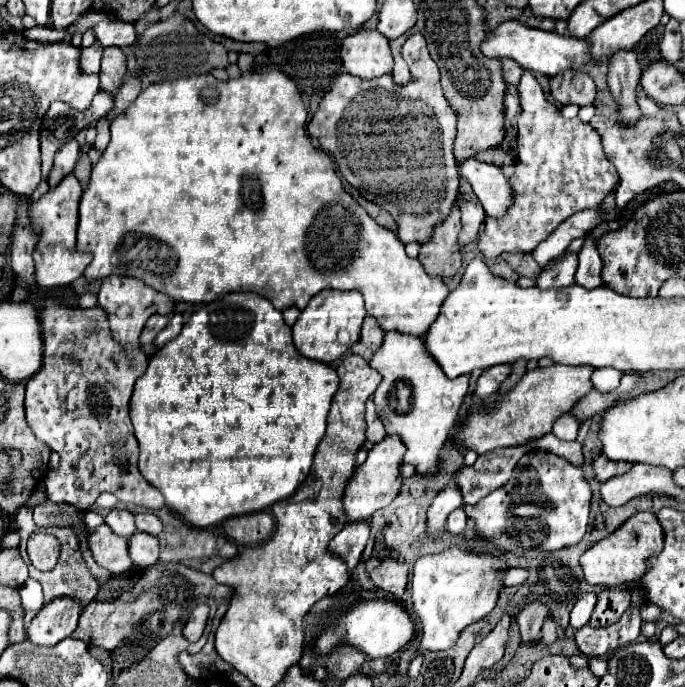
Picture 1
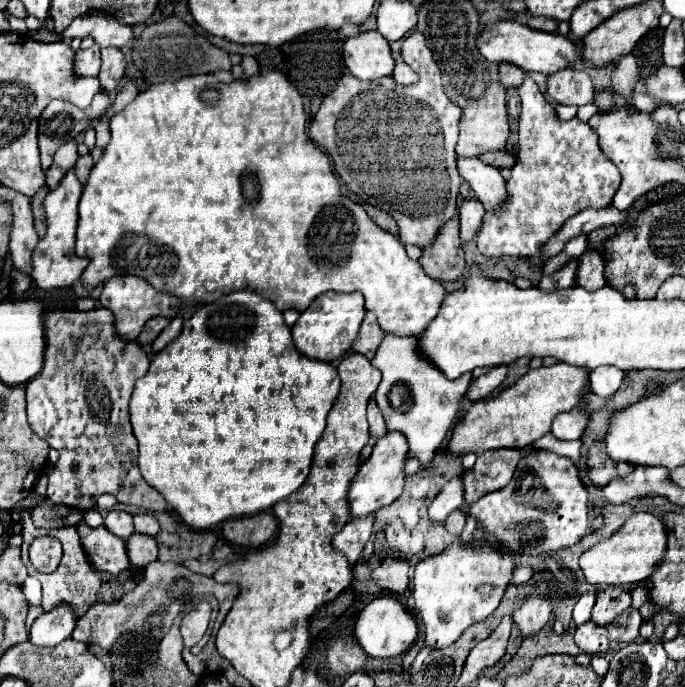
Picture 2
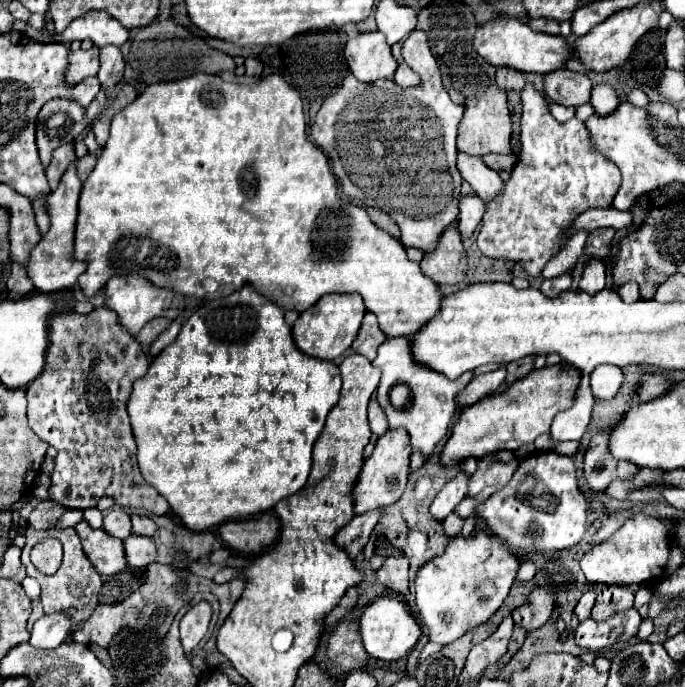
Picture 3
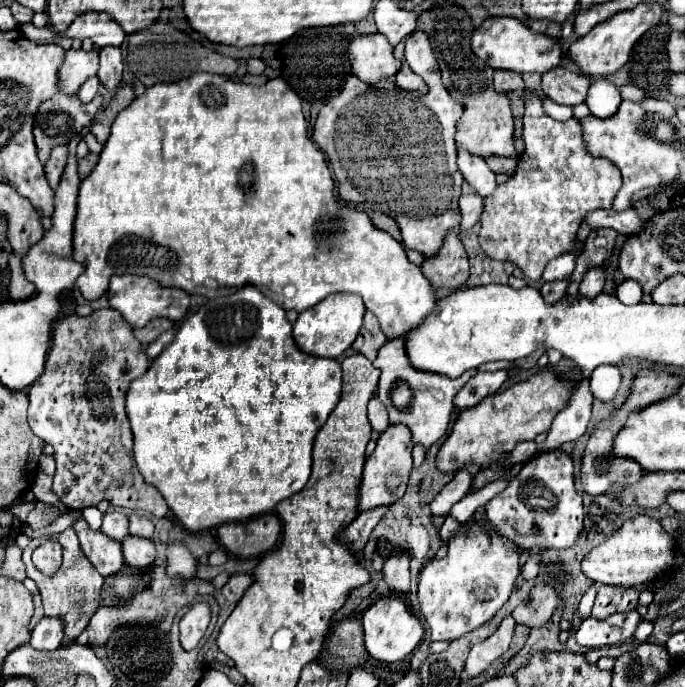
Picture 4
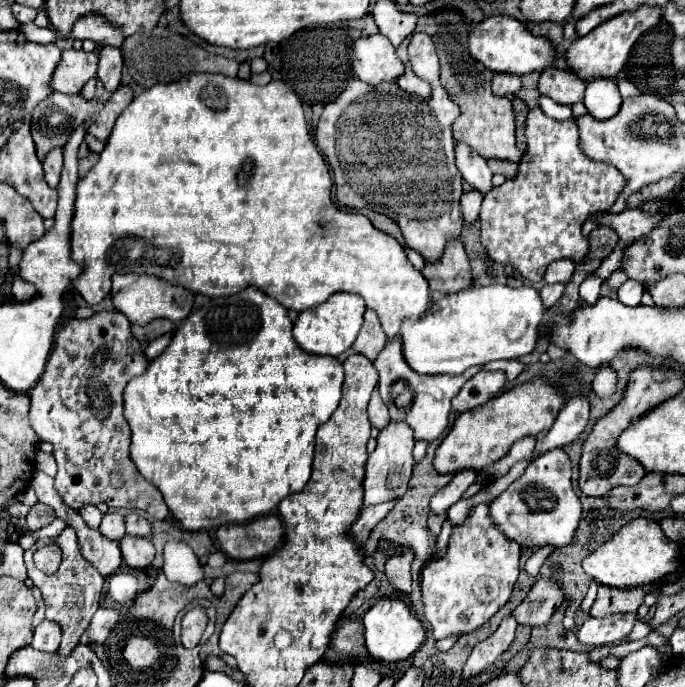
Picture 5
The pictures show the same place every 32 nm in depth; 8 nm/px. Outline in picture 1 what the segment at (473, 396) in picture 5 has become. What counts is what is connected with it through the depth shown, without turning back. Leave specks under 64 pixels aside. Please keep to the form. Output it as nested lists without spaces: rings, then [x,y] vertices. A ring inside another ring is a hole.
[[[506,364],[504,366],[492,366],[492,368],[484,370],[476,382],[474,394],[480,398],[490,398],[492,394],[498,392],[500,384],[510,376],[510,372],[512,372],[512,366],[506,366]]]

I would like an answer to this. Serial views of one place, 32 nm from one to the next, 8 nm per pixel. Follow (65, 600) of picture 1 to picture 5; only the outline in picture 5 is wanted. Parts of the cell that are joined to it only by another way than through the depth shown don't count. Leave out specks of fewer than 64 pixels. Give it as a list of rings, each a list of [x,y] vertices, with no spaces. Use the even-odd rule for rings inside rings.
[[[42,620],[36,628],[34,628],[34,638],[32,638],[32,648],[42,650],[42,652],[56,652],[60,646],[60,624],[52,622],[52,620]]]

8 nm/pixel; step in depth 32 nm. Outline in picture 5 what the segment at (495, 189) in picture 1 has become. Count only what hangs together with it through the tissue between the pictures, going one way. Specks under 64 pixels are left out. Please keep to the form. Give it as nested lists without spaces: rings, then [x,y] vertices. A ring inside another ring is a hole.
[[[456,142],[456,166],[462,174],[462,178],[480,194],[488,194],[494,184],[492,184],[492,170],[488,168],[486,160],[472,152],[466,144]]]

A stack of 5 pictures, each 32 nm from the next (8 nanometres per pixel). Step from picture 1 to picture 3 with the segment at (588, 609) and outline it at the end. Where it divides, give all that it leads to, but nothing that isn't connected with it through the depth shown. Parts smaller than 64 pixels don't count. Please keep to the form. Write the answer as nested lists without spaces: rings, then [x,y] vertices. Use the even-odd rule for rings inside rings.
[[[588,590],[588,592],[582,594],[580,602],[578,602],[576,608],[574,608],[574,616],[578,618],[578,622],[590,618],[590,610],[592,610],[592,606],[594,606],[594,598],[596,598],[596,592],[594,592],[594,590]]]

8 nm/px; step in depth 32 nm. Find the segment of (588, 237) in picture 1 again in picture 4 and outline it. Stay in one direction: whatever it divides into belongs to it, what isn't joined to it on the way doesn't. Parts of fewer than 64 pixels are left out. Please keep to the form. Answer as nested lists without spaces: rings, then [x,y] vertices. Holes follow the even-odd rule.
[[[596,266],[596,268],[590,268],[584,276],[584,280],[580,282],[580,292],[584,296],[596,296],[598,292],[602,292],[604,288],[604,266]]]

